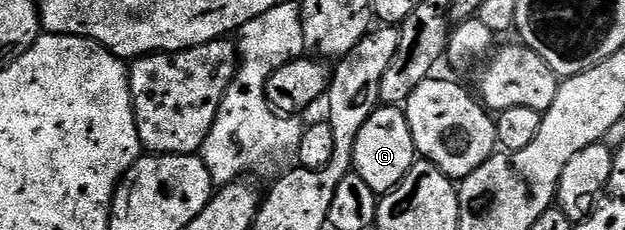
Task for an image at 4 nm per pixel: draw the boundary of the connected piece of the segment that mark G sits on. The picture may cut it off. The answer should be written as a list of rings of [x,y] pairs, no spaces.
[[[398,104],[379,105],[378,109],[372,112],[372,116],[368,116],[364,128],[360,128],[360,136],[356,136],[353,173],[358,174],[360,180],[364,180],[364,184],[368,184],[368,188],[372,188],[374,194],[381,196],[401,184],[404,176],[408,176],[408,172],[413,168],[415,161],[416,151],[412,140],[412,128],[408,128],[405,109]]]

